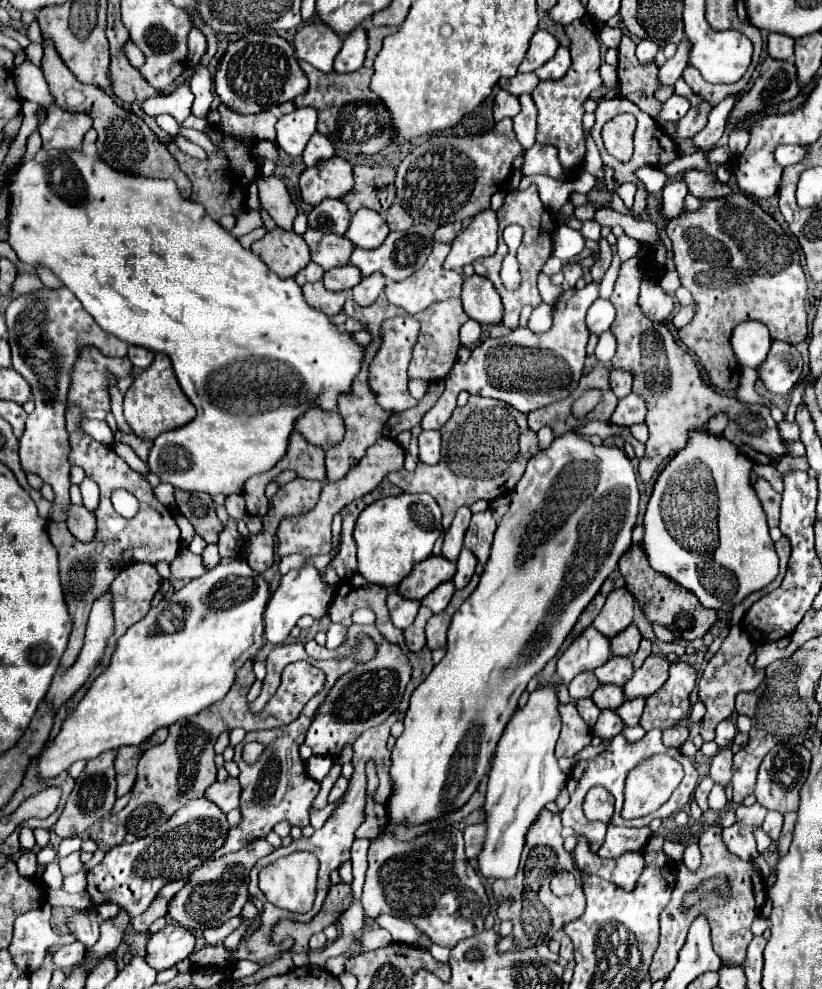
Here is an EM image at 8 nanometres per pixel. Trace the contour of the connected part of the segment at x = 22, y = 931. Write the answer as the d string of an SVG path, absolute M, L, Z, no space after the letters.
M45 904L15 920L15 932L9 946L13 960L21 970L33 972L43 964L49 946L57 944L57 934L49 926L51 906Z

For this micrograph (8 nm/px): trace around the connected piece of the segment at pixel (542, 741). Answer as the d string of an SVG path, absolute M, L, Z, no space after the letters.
M551 684L537 688L529 696L527 704L513 714L495 748L483 804L487 834L479 854L479 872L485 878L513 878L517 874L527 830L537 820L545 804L557 800L567 782L567 774L557 766L555 758L555 742L561 730L557 706L557 694Z

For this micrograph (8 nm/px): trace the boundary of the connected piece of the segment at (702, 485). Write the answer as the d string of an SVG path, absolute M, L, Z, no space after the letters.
M705 428L693 432L689 446L677 452L677 456L659 474L643 520L645 536L641 544L647 552L649 564L683 588L691 590L699 598L701 606L725 614L741 604L751 592L771 584L779 574L779 558L769 536L761 502L757 494L753 494L749 472L751 462L737 450L737 446L725 442L723 436L707 434Z

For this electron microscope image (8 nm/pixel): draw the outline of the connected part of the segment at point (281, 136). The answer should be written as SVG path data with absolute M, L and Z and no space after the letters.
M297 108L277 120L277 144L291 156L301 156L305 142L315 134L317 112L313 108Z

